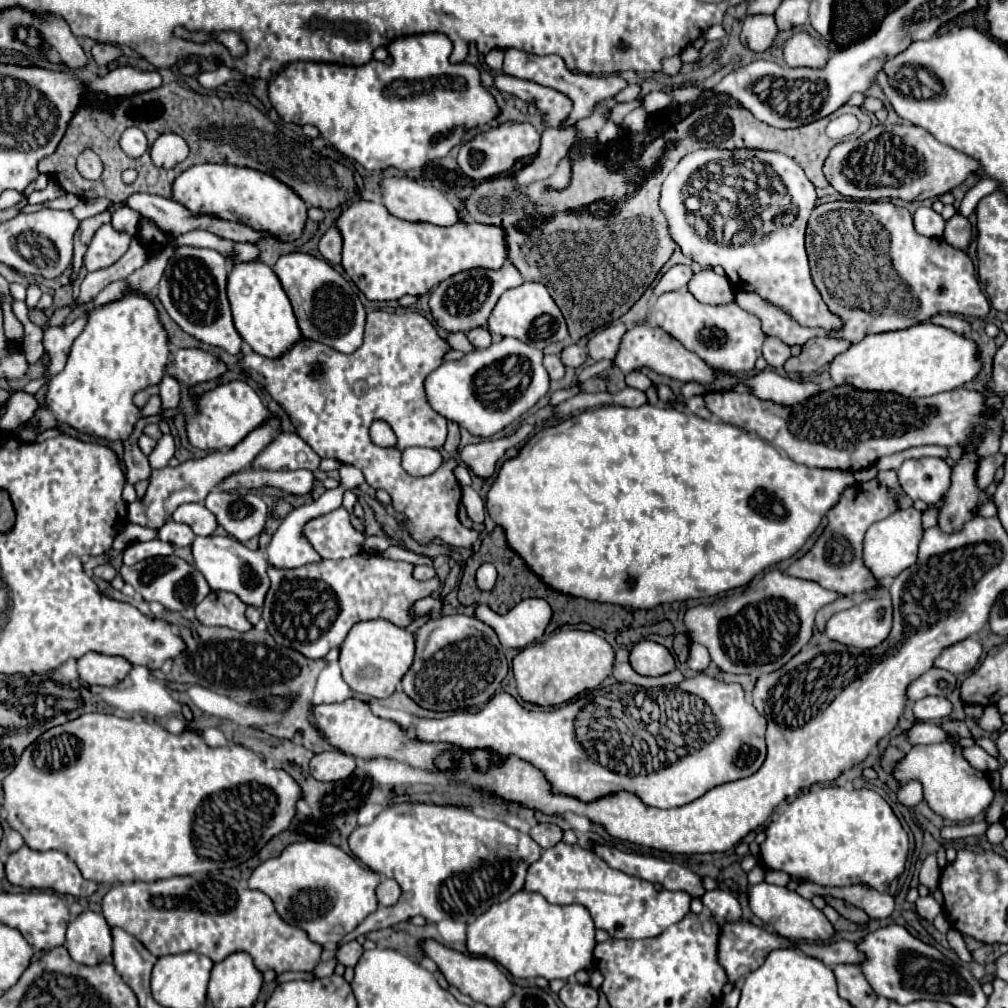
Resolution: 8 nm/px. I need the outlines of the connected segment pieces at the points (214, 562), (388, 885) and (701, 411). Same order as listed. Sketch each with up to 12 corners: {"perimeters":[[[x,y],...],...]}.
{"perimeters":[[[232,538],[194,540],[196,568],[212,590],[264,604],[262,550]],[[382,880],[376,894],[382,906],[394,906],[402,890],[396,880]],[[702,396],[686,402],[688,410],[700,418],[712,418]]]}

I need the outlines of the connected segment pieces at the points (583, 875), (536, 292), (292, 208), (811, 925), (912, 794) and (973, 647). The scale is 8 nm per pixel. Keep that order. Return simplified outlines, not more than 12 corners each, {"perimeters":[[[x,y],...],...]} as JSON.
{"perimeters":[[[566,842],[524,890],[582,904],[610,938],[660,936],[692,896],[610,868]],[[506,290],[490,314],[494,334],[544,350],[568,338],[548,290]],[[200,164],[172,200],[282,242],[302,236],[308,204],[278,178]],[[748,886],[750,910],[790,940],[828,940],[834,926],[786,886]],[[916,780],[906,782],[898,800],[914,808],[922,800],[922,786]],[[966,638],[948,646],[934,662],[952,674],[976,668],[982,644]]]}

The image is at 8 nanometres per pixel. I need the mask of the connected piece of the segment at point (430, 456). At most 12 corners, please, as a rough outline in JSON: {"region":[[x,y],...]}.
{"region":[[406,448],[402,468],[410,476],[428,476],[444,462],[440,450]]}

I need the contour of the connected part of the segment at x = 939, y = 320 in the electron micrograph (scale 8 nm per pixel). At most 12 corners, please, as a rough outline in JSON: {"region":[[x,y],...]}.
{"region":[[960,316],[930,318],[930,322],[962,334],[972,330],[970,322]]}

